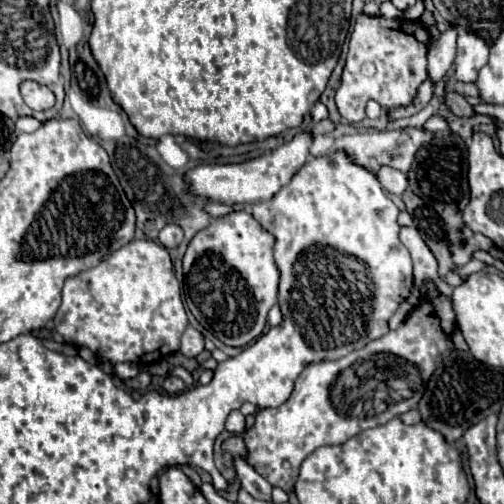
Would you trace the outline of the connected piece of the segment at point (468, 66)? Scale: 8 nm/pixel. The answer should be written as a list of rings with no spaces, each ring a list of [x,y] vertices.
[[[467,31],[459,33],[457,39],[457,57],[455,57],[455,77],[463,83],[475,83],[479,69],[489,57],[489,45]]]

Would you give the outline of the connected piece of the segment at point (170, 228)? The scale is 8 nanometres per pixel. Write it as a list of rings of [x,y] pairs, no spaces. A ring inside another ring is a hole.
[[[167,225],[161,229],[159,233],[159,241],[167,247],[167,249],[175,249],[181,241],[183,241],[183,229],[179,225]]]

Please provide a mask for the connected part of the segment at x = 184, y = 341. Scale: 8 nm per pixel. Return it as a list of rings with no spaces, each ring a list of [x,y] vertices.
[[[189,325],[189,327],[185,329],[183,337],[181,337],[181,353],[183,353],[185,357],[197,357],[197,355],[203,351],[203,345],[205,345],[203,335],[201,335],[195,327]]]

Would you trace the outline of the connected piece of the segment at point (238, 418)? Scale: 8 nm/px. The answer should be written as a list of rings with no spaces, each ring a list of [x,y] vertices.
[[[233,411],[229,417],[227,417],[227,423],[225,423],[225,429],[229,433],[235,433],[235,435],[241,435],[245,431],[245,415],[241,411]]]

